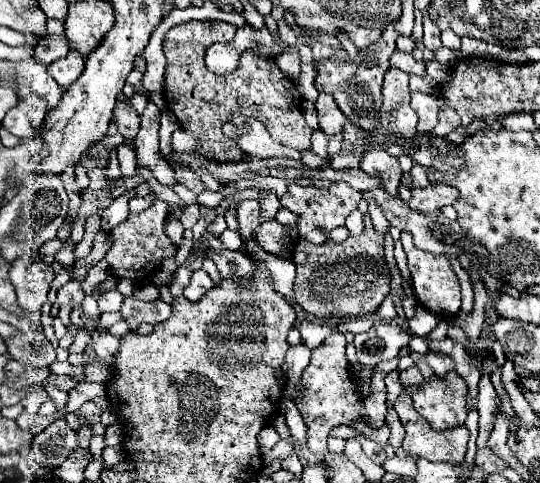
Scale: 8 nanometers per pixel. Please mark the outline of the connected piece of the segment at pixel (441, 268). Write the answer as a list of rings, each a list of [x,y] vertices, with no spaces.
[[[402,233],[400,241],[402,247],[408,255],[408,269],[410,269],[410,277],[412,277],[412,289],[414,289],[414,297],[418,299],[418,303],[428,309],[430,313],[434,313],[436,317],[450,317],[460,313],[460,283],[456,273],[452,271],[448,257],[444,255],[430,255],[428,251],[416,249],[412,243],[412,235]]]

